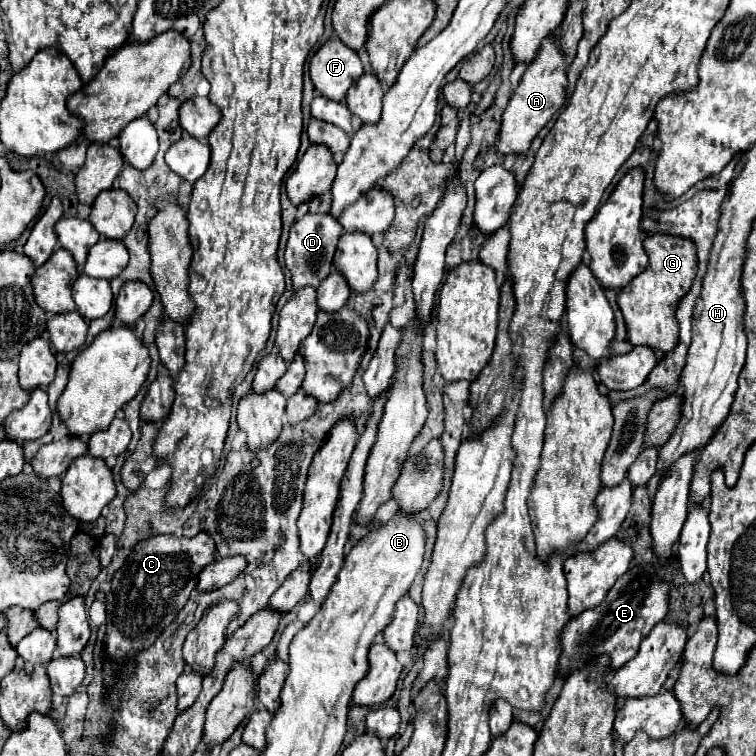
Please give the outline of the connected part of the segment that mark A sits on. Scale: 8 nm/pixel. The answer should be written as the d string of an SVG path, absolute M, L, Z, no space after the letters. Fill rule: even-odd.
M548 36L536 58L528 64L518 88L514 90L508 108L504 110L502 116L502 128L500 128L500 140L496 144L500 154L524 154L530 148L530 142L536 138L536 134L550 122L550 118L564 106L566 102L566 86L568 86L568 78L566 78L566 70L568 70L568 58L566 54L562 54L560 46L552 40L552 36Z

